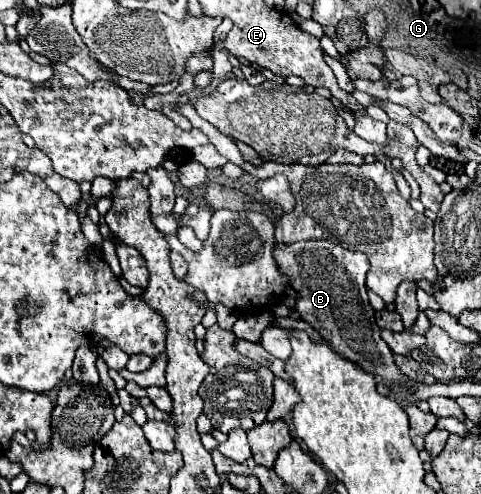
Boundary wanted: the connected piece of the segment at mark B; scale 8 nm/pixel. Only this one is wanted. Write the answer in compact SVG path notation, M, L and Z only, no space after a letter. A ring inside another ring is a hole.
M305 240L283 246L275 244L273 258L279 272L289 276L289 284L297 292L295 308L301 320L309 322L339 356L359 364L365 372L379 376L387 384L411 384L395 366L393 352L385 346L381 330L375 324L375 310L367 300L365 286L369 260L363 252L351 252L339 244L333 246L329 240Z

